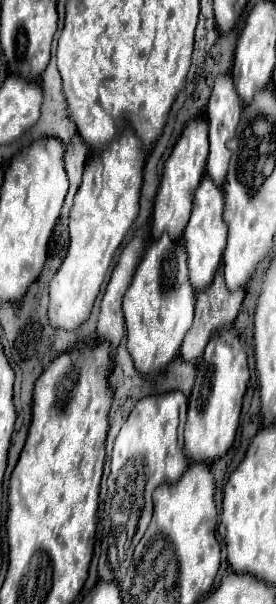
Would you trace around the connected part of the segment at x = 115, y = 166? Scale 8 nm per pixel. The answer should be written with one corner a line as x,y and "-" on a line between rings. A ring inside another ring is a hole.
122,132
106,152
88,164
70,210
70,246
58,272
50,282
48,320
54,328
76,330
88,320
114,254
138,216
142,168
146,154
134,132

